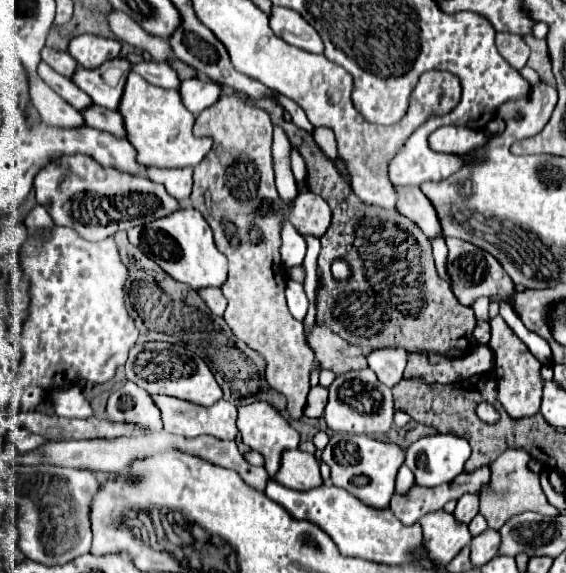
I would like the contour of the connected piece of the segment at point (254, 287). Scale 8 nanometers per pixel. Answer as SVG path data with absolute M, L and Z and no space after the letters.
M220 96L218 102L204 112L198 114L194 124L196 136L208 136L212 138L212 150L206 154L206 158L194 168L194 190L192 190L192 206L204 216L204 220L210 224L214 232L214 242L218 250L228 258L228 280L220 288L207 287L198 292L200 298L206 302L206 306L212 310L215 316L223 316L226 324L230 326L232 334L246 342L252 350L260 352L268 364L266 368L266 380L268 384L282 392L288 400L288 414L292 418L300 418L306 396L310 390L310 366L314 362L312 350L306 346L304 340L304 324L298 322L284 298L286 288L286 272L282 270L280 260L280 222L282 218L290 216L292 224L303 235L312 234L316 238L322 238L330 226L330 208L318 194L298 194L294 206L286 206L274 186L274 170L272 170L272 122L268 112L244 104L238 96Z

